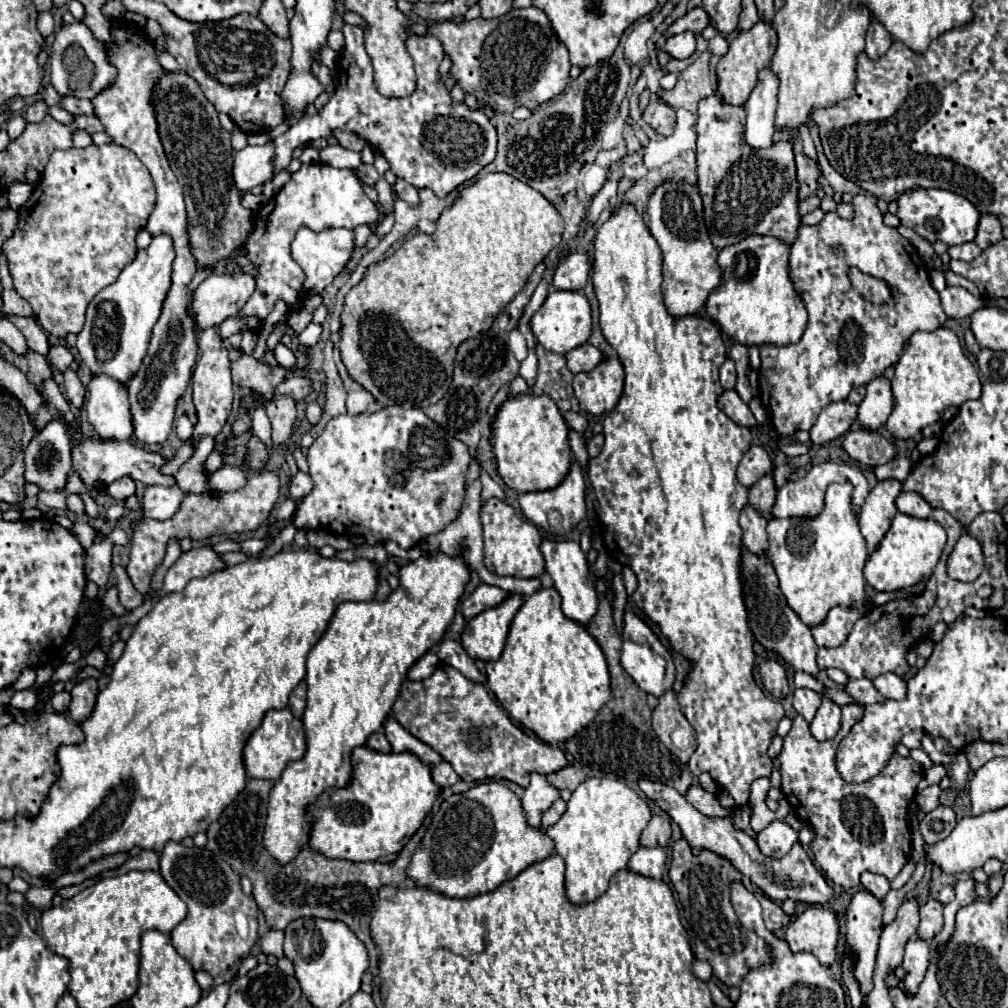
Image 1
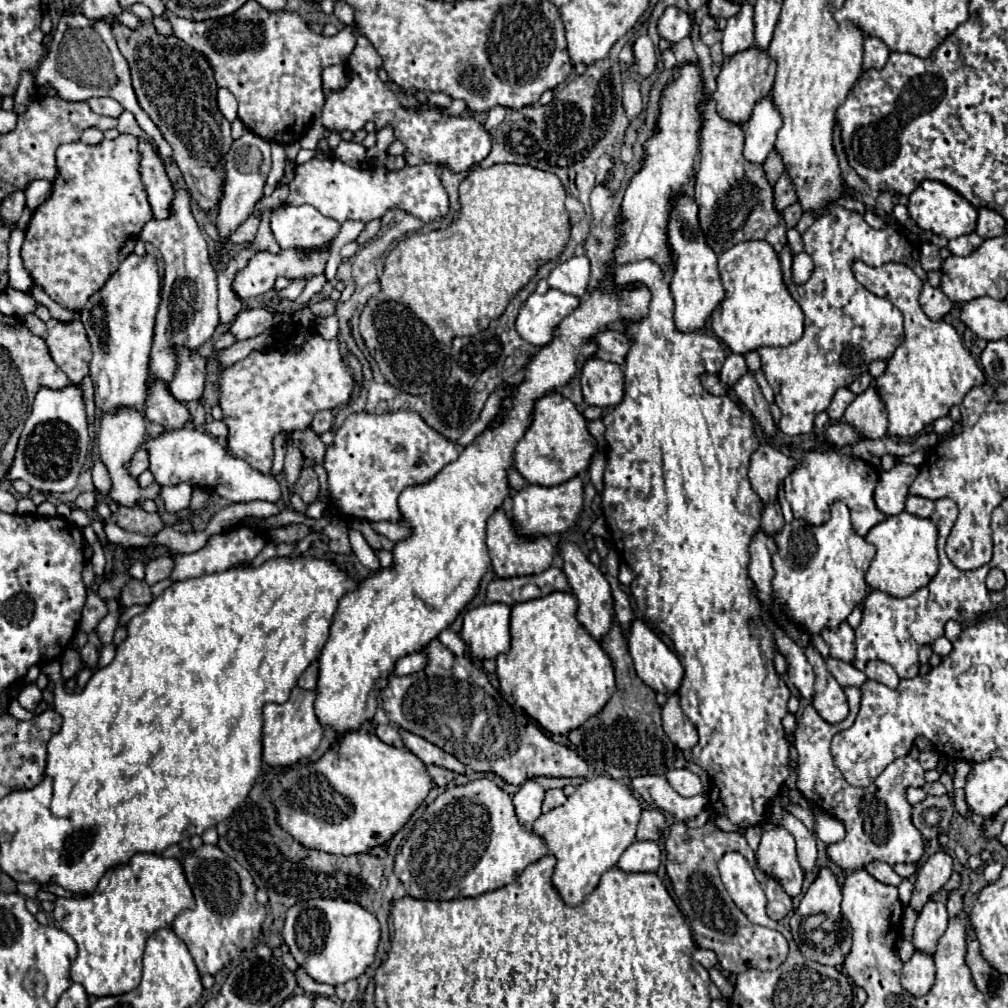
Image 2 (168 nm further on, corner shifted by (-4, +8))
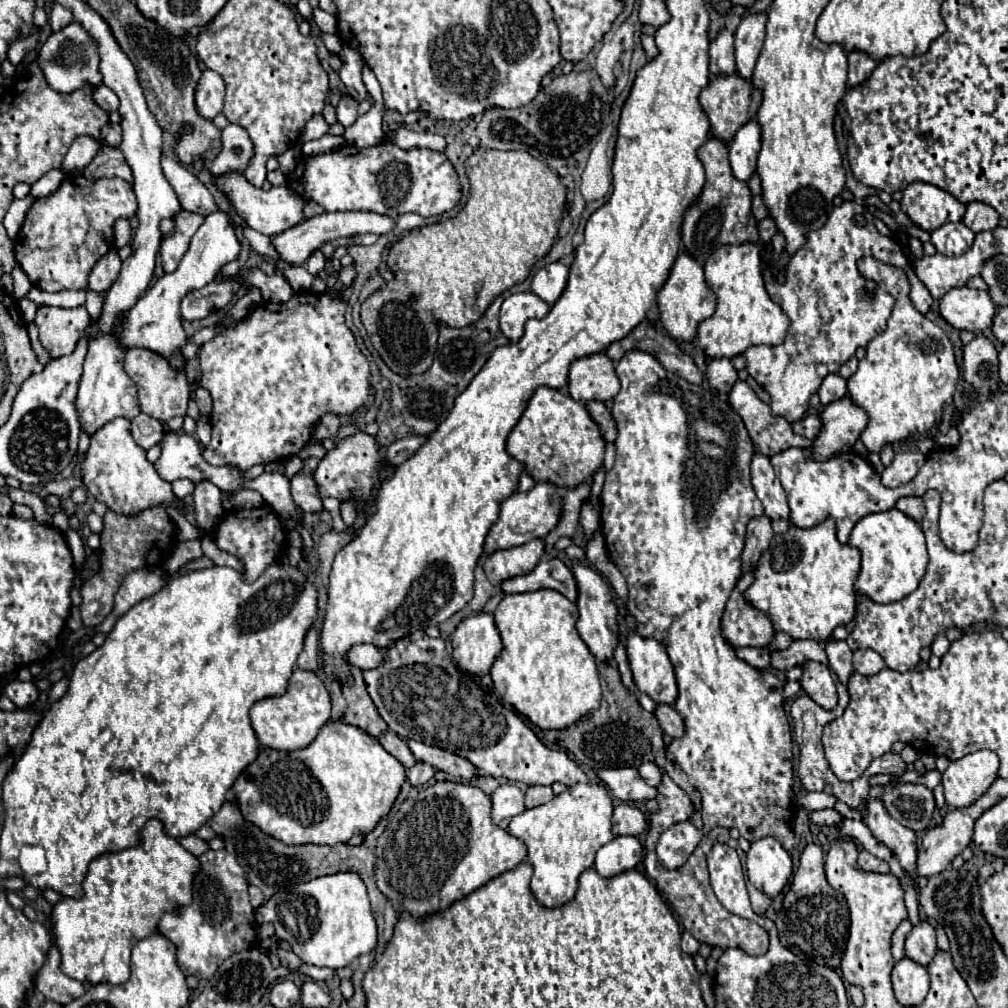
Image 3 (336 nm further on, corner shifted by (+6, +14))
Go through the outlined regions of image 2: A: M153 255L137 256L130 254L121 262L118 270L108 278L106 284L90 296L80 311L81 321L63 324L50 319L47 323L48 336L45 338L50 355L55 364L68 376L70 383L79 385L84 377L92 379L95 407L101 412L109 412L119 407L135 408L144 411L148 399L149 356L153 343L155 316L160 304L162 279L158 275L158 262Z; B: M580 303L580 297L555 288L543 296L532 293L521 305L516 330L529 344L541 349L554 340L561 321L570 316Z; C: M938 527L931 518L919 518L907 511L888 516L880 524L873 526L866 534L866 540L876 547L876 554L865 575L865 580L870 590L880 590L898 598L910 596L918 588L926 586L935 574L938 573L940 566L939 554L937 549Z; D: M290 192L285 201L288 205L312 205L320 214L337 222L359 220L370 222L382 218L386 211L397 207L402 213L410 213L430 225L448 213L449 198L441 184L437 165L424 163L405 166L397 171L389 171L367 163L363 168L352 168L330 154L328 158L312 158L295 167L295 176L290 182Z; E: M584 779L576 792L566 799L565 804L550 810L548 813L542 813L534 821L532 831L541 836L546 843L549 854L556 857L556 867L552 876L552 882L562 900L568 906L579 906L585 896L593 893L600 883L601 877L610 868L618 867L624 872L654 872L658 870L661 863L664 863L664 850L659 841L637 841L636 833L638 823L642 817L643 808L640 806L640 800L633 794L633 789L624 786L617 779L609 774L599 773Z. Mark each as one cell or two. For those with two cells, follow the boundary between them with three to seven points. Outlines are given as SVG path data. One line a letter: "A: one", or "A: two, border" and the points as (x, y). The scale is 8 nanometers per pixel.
A: two, border (81, 320), (90, 344), (89, 375)
B: one
C: one
D: one
E: two, border (637, 841), (634, 841), (619, 856), (616, 862), (617, 866)

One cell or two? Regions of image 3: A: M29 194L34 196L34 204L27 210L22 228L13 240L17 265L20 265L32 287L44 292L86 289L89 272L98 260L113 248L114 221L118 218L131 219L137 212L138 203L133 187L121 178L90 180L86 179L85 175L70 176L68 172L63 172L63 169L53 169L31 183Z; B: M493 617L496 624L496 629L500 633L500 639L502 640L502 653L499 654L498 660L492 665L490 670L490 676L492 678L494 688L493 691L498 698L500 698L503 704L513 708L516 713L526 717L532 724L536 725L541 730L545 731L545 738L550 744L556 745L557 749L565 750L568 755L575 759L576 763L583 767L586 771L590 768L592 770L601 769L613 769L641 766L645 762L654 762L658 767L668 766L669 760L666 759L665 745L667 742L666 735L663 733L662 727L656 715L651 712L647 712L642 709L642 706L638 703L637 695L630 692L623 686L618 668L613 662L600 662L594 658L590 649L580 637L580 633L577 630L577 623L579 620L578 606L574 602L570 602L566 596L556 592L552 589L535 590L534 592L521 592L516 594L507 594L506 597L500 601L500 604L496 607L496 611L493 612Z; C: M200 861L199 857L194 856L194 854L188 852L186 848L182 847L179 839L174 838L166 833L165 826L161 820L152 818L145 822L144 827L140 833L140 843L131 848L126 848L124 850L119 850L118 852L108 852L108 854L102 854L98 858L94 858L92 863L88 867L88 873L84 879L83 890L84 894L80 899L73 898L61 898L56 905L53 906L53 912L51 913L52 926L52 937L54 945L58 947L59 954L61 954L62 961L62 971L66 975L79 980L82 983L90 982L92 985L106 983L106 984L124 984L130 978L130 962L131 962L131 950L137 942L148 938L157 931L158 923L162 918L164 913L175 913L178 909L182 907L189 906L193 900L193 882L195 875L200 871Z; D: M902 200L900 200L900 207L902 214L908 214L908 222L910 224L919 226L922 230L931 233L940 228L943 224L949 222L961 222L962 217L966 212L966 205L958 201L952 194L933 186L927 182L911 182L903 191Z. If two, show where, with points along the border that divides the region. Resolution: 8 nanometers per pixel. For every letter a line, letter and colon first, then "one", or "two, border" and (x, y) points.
A: two, border (70, 176), (51, 193), (35, 199)
B: two, border (597, 661), (596, 669), (601, 687), (600, 705), (566, 727), (550, 728), (545, 731)
C: one
D: one

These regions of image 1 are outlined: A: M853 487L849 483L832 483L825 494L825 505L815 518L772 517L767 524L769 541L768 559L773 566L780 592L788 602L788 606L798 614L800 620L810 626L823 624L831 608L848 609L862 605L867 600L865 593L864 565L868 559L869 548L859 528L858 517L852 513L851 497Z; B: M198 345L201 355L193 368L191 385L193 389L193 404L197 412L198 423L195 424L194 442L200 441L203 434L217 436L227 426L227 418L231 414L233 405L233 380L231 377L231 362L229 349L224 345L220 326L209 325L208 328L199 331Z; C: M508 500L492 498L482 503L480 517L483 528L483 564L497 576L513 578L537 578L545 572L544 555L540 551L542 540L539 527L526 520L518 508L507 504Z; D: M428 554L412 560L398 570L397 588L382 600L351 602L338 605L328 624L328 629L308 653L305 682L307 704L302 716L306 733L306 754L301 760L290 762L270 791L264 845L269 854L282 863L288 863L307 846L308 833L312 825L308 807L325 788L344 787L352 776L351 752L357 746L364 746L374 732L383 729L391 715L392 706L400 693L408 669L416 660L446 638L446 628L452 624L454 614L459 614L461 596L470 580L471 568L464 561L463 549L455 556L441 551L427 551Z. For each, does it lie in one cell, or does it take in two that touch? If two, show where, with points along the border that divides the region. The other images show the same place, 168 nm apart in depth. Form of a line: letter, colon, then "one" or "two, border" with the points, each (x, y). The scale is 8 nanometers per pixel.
A: one
B: one
C: one
D: one

